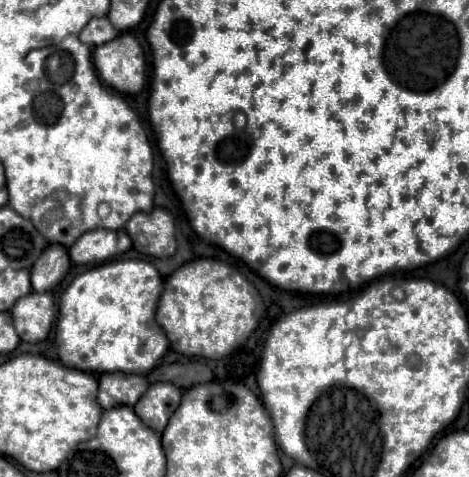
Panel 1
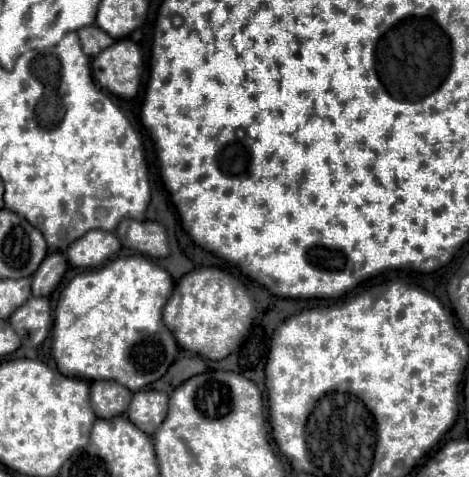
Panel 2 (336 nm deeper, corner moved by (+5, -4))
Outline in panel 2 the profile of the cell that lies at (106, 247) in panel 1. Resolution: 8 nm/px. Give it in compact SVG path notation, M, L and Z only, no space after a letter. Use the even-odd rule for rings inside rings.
M90 230L68 248L66 258L76 268L94 268L112 258L118 250L120 242L114 232Z

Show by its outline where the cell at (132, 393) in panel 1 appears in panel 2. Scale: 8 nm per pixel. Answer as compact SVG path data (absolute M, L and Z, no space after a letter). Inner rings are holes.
M110 380L92 382L90 388L90 404L98 418L114 418L126 412L128 400L132 398L132 392L128 388Z

